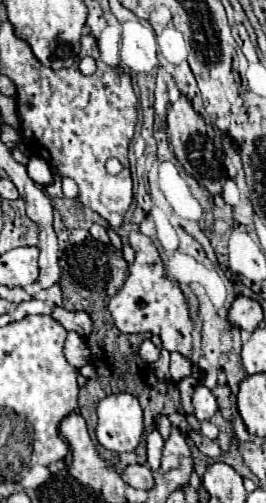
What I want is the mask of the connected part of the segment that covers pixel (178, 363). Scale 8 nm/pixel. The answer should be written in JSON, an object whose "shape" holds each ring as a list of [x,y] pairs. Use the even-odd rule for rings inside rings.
{"shape":[[[172,352],[170,374],[172,374],[172,380],[174,382],[180,382],[184,376],[190,376],[192,374],[192,362],[186,356],[182,356],[178,352]]]}

